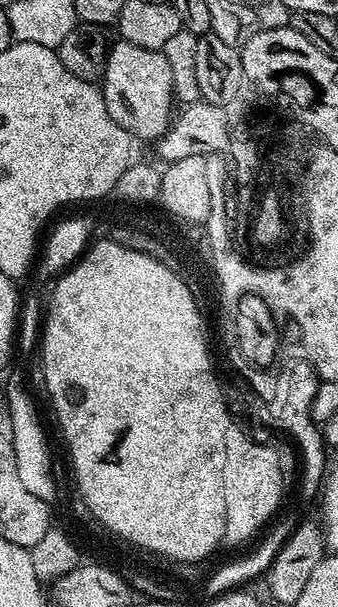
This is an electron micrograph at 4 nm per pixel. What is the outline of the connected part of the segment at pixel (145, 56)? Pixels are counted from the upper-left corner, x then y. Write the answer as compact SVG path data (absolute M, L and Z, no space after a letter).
M121 41L115 43L115 47L113 44L109 48L106 70L100 80L100 90L108 113L112 121L116 121L116 125L120 125L120 129L124 129L135 140L156 141L169 129L176 107L168 57L164 57L162 50L140 49L140 45Z

